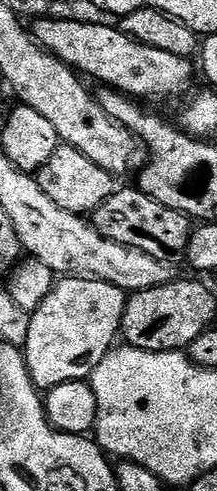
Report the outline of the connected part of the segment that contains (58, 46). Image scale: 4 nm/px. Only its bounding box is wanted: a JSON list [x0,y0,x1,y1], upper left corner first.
[32,18,195,98]

